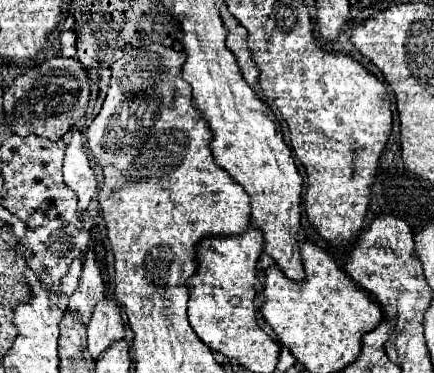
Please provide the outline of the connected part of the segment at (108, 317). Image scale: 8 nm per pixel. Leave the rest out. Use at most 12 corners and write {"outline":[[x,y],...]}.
{"outline":[[101,299],[87,323],[87,349],[99,357],[125,337],[121,307]]}

